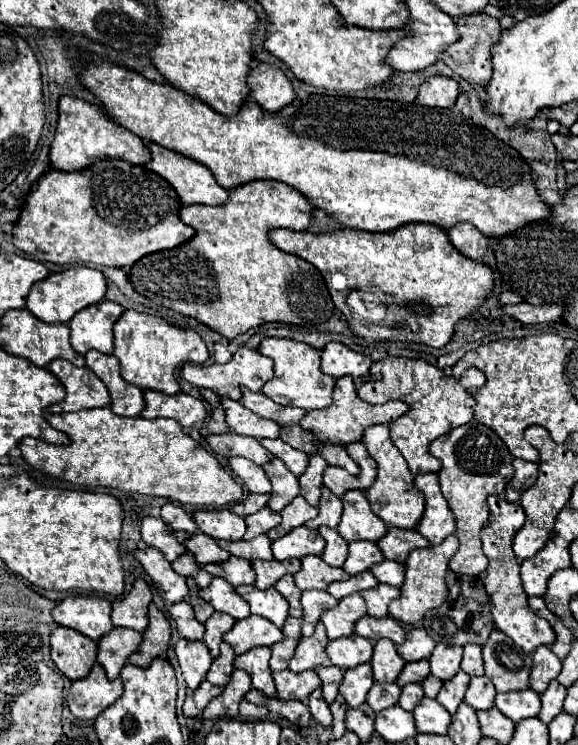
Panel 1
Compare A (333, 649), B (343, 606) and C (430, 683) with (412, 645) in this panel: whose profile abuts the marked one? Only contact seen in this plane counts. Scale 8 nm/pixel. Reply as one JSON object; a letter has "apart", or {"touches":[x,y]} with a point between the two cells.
{"A":"apart","B":"apart","C":"apart"}

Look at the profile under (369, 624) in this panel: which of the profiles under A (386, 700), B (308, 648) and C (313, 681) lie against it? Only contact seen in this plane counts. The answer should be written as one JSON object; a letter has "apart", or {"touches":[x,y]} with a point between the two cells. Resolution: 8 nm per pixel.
{"A":"apart","B":"apart","C":"apart"}

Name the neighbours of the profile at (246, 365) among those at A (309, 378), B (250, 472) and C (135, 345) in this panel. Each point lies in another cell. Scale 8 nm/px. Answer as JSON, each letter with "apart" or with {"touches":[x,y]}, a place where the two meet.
{"A":{"touches":[272,366]},"B":"apart","C":{"touches":[186,363]}}

